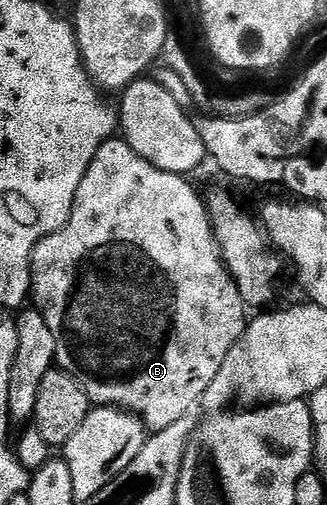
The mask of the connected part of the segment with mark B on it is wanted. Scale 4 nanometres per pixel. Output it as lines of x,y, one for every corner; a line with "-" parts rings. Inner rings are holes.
123,138
107,140
98,150
96,160
90,166
82,186
78,186
72,217
68,219
66,226
42,238
32,255
31,295
34,300
36,296
35,307
44,313
56,339
57,361
69,360
73,364
71,367
93,405
127,410
142,419
145,427
152,432
161,432
180,424
183,416
195,404
197,407
203,401
206,386
214,382
214,374
218,374
222,358
226,358
226,354
230,354
230,346
234,346
234,342
242,338
250,319
242,294
238,292
234,278
220,257
220,248
216,245
204,196
196,193
195,186
188,180
191,179
185,178
179,172
167,172
154,166
137,154

